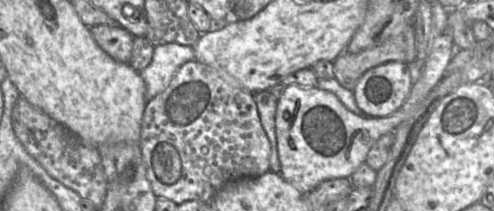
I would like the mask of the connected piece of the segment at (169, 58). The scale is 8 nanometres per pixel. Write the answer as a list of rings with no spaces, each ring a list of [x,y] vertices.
[[[178,43],[154,46],[150,64],[138,72],[146,86],[146,102],[161,93],[169,85],[177,70],[192,60],[195,60],[192,46]]]

